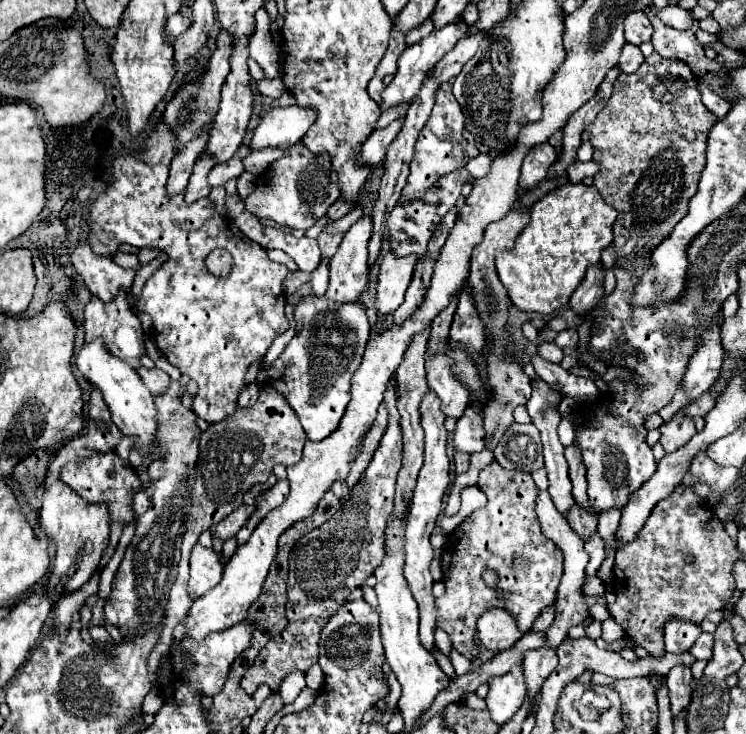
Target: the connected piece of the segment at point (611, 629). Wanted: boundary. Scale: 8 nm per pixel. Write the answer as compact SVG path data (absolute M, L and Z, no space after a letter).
M612 617L602 623L602 639L604 639L606 643L612 643L612 641L616 641L616 639L622 639L624 635L626 635L626 633L620 629L620 625L618 625Z

